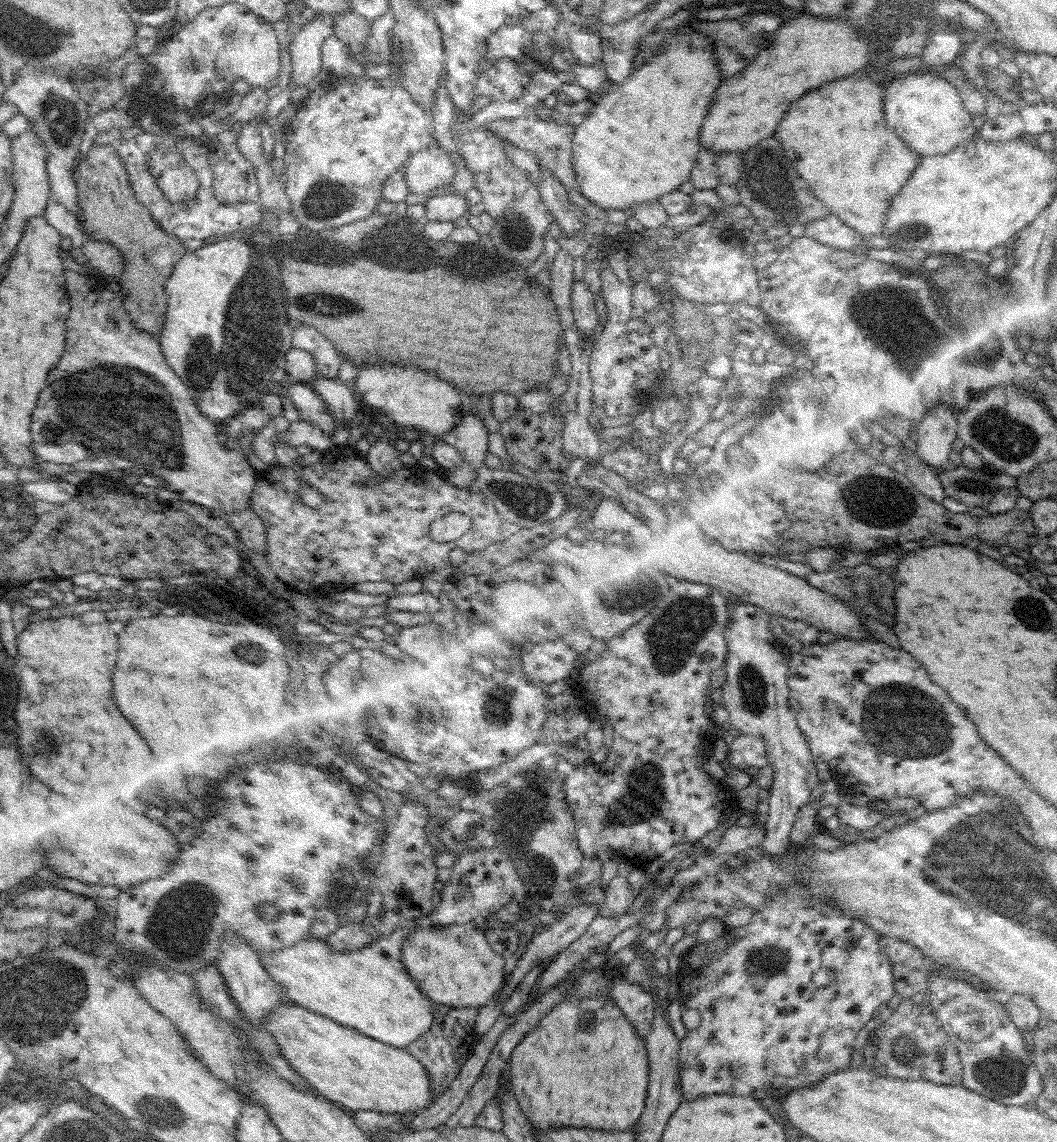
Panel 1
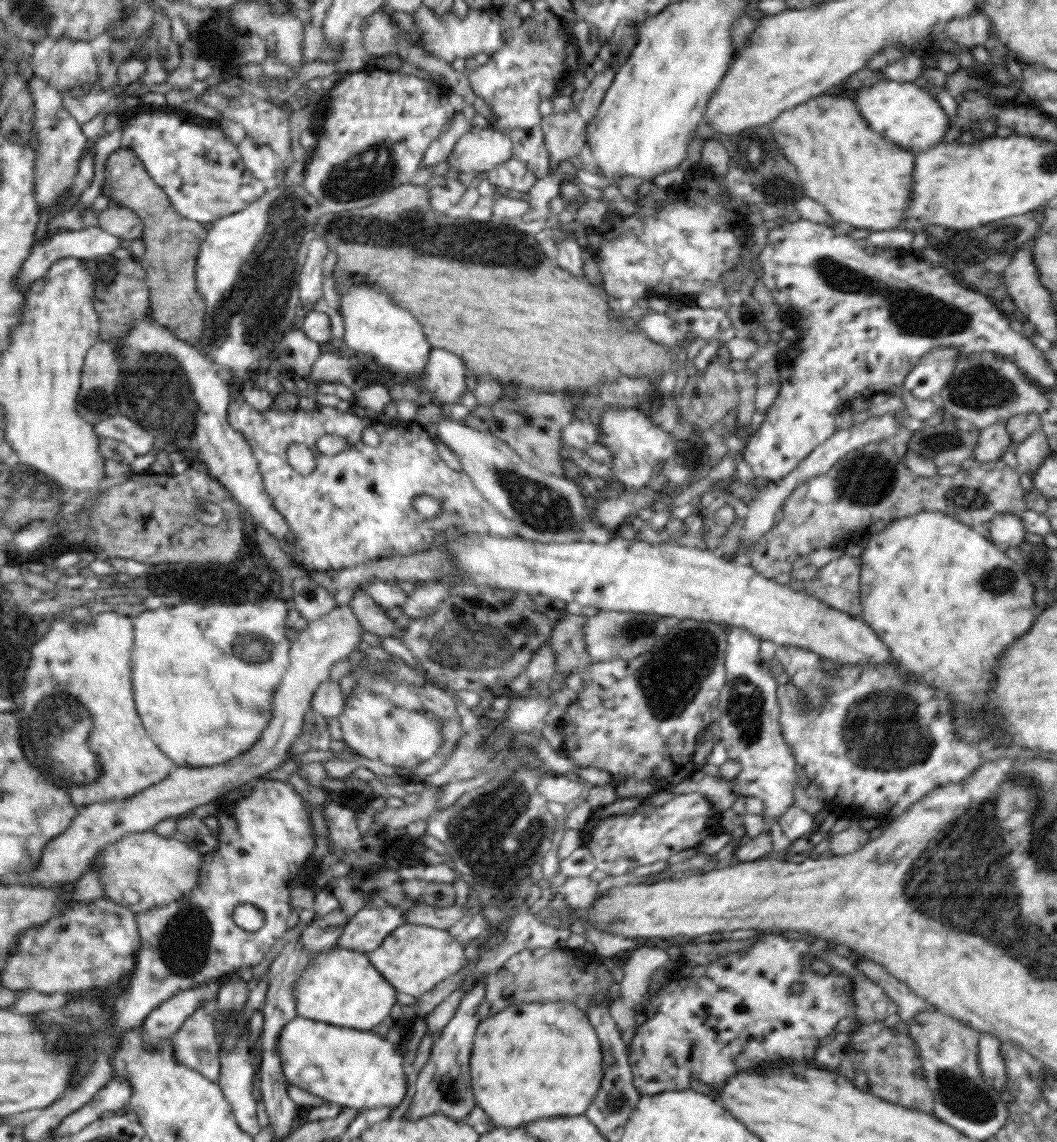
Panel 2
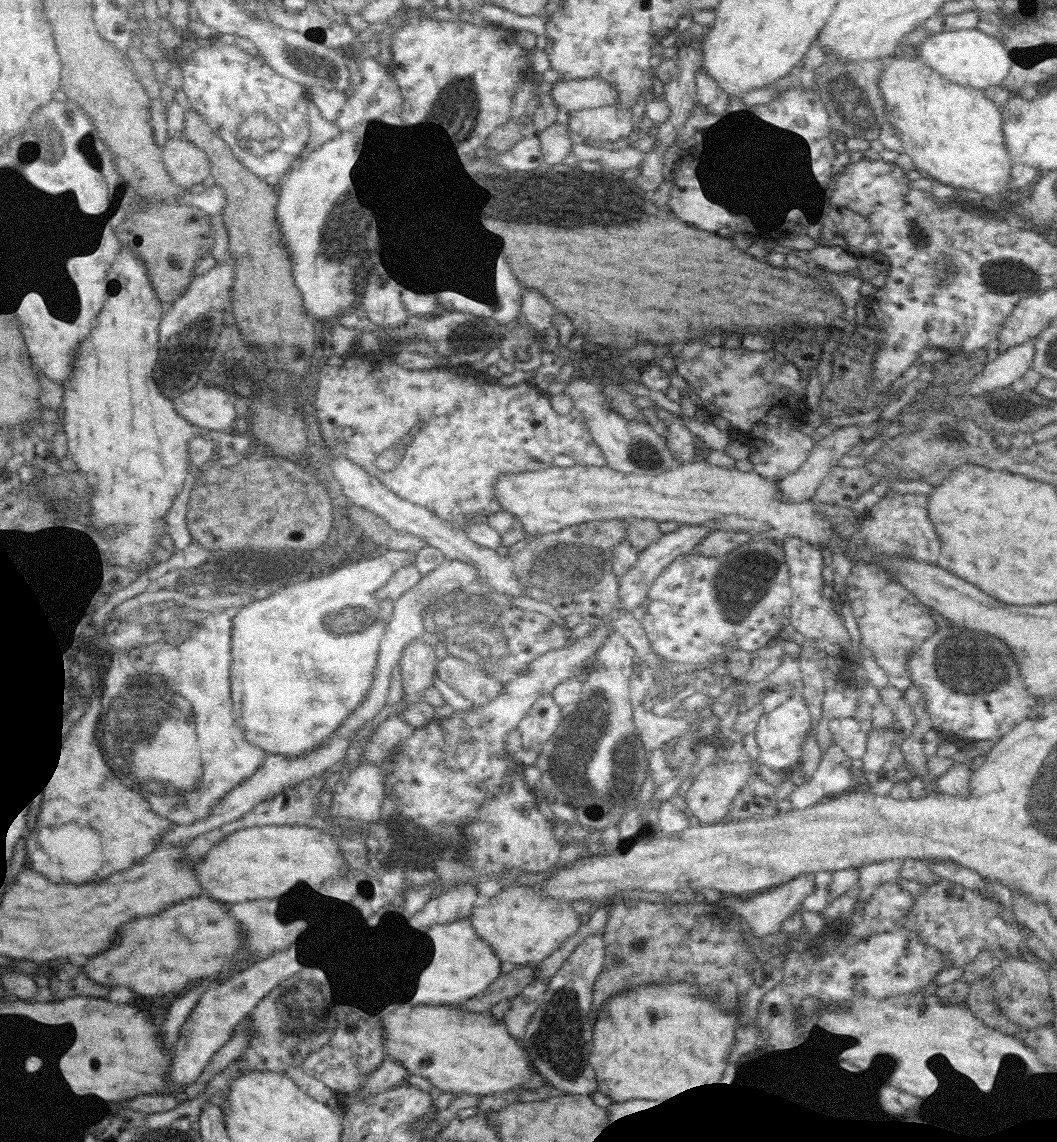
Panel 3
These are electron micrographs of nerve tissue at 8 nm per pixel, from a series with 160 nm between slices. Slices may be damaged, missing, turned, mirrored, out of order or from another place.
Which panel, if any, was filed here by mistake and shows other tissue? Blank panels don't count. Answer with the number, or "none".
none

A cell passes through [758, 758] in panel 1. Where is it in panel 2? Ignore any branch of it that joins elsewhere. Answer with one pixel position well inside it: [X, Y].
[724, 794]

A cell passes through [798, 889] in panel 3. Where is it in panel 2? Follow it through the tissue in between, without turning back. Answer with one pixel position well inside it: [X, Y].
[640, 968]

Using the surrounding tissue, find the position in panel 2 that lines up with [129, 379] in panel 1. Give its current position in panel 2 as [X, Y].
[157, 356]

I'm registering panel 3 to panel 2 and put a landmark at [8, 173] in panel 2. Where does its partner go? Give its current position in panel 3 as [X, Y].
[74, 126]

